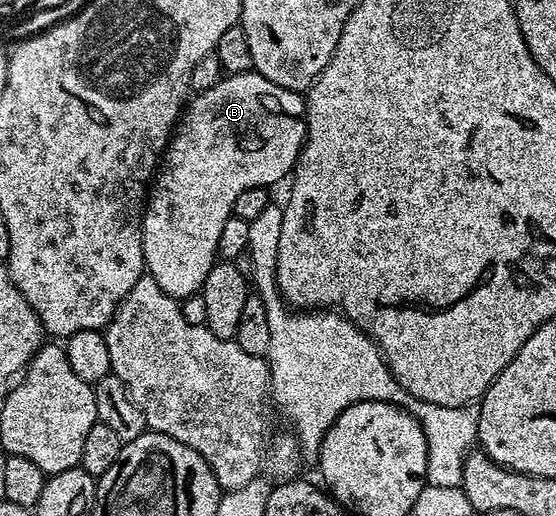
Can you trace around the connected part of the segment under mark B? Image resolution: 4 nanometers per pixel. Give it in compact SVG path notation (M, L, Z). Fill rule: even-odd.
M255 71L221 76L220 80L214 83L209 90L195 94L187 102L186 108L183 110L182 116L169 140L168 147L162 154L162 164L151 182L144 211L144 267L147 276L152 277L154 283L158 283L158 287L162 287L162 291L166 291L166 295L183 299L197 296L203 290L206 275L218 261L216 240L222 231L222 227L226 224L226 219L234 216L232 208L234 203L238 203L238 195L242 195L242 191L246 191L250 187L273 187L272 185L278 184L283 177L285 180L295 169L300 151L304 148L304 136L308 130L305 113L306 101L299 92L278 87L267 81L261 73Z

